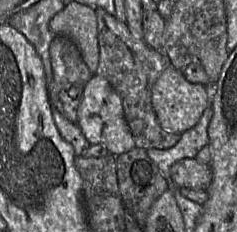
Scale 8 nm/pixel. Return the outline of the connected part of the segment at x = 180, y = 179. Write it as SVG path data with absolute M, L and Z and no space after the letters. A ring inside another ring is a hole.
M184 158L175 162L170 168L172 181L181 187L207 190L212 181L209 164L203 164L195 158Z

